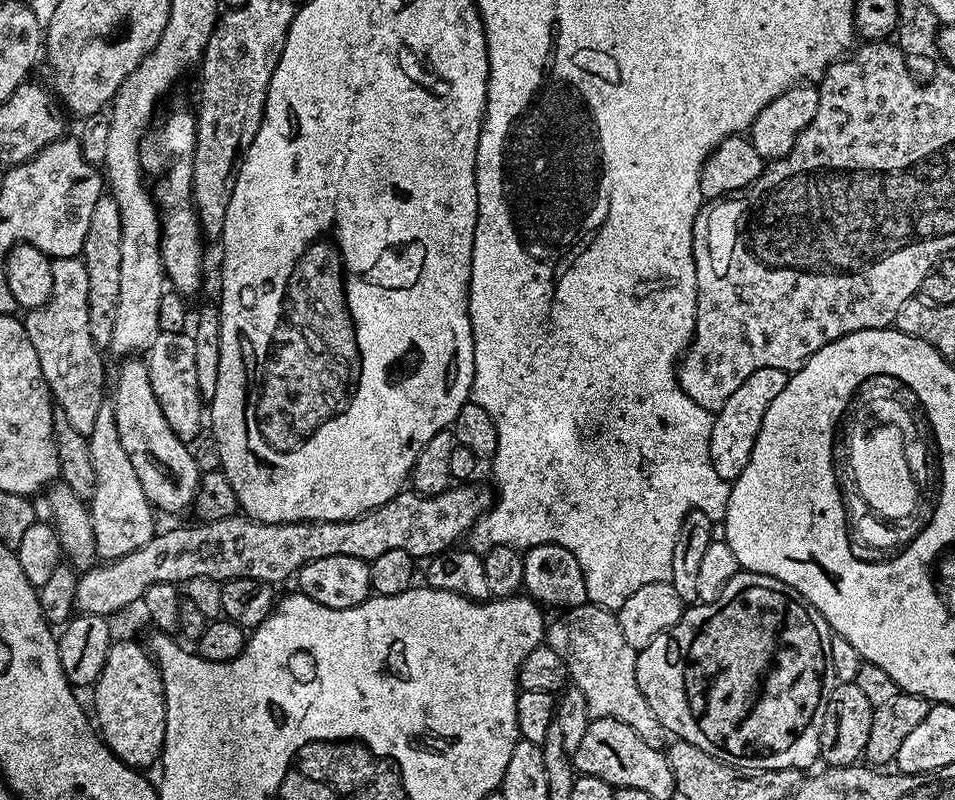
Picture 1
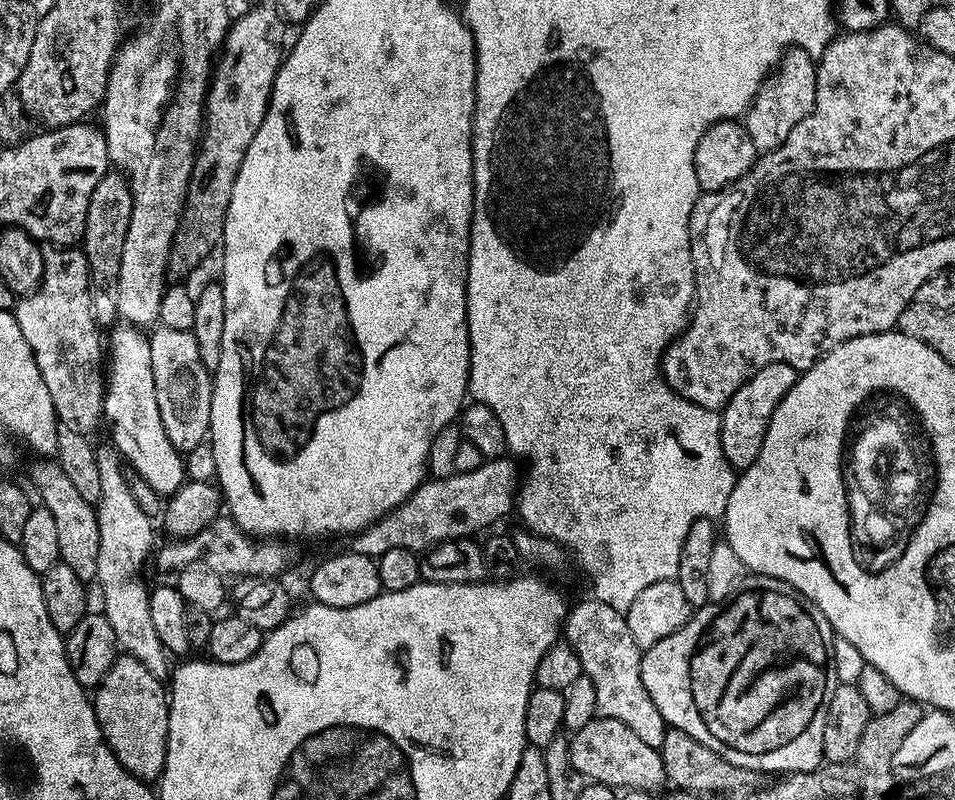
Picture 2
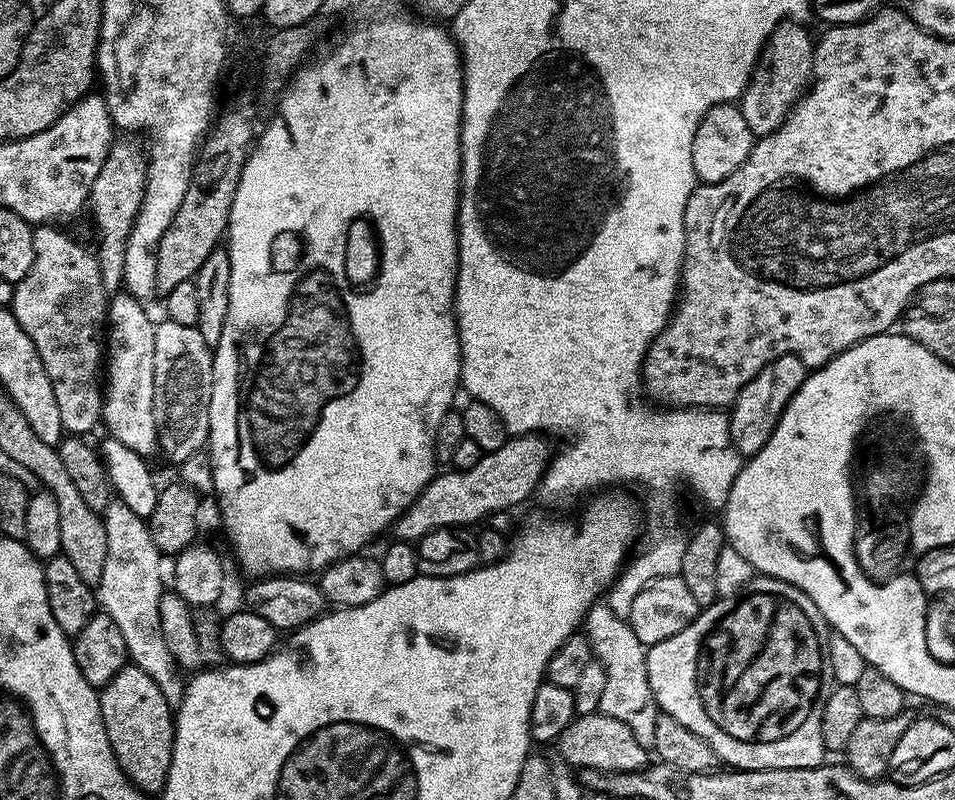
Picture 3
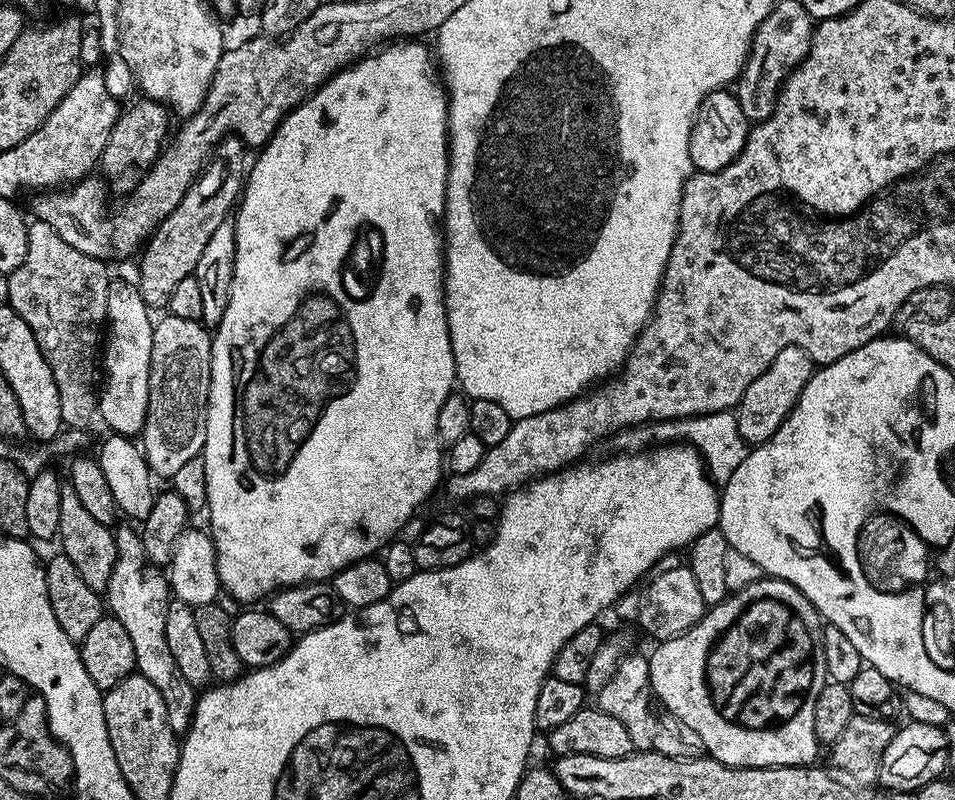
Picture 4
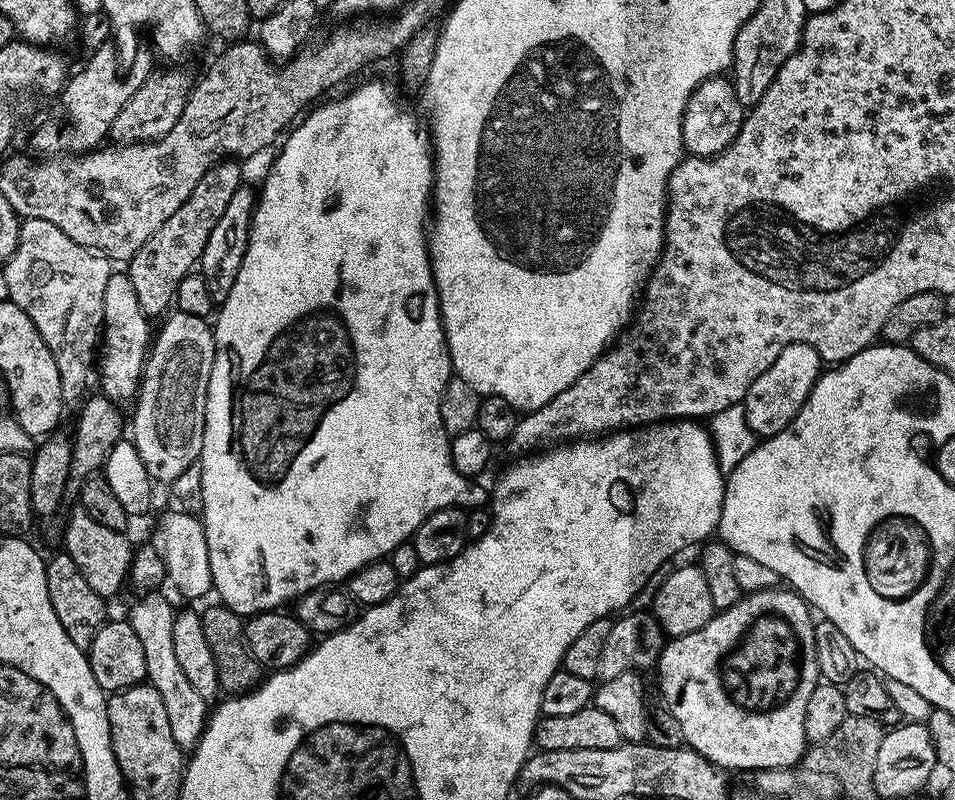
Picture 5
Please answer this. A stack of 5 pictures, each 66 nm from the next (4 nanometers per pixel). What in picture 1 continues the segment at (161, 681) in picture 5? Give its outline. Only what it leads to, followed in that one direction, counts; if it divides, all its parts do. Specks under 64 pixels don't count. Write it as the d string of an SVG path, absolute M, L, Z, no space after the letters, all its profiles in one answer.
M111 403L102 404L98 418L94 421L94 430L87 437L94 470L90 511L96 535L96 555L100 558L119 558L150 542L154 535L154 509L142 490L142 482L138 482L138 474L134 474L134 466L122 447L122 438L118 438L118 426L114 422Z

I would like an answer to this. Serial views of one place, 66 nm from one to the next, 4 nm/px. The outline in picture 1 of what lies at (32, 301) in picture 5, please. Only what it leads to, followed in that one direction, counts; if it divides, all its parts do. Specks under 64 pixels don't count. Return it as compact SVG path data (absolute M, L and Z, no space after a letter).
M71 256L70 258L62 258L61 260L52 260L52 274L54 278L53 290L50 294L47 304L42 308L31 309L23 317L24 329L30 338L30 342L34 342L34 351L38 354L38 366L42 366L42 374L48 383L48 390L52 394L55 407L62 413L66 414L66 419L70 422L70 426L74 426L74 430L78 430L78 434L89 436L94 430L94 421L98 418L98 410L106 398L106 388L104 392L104 360L101 349L96 347L94 338L90 338L90 317L86 314L86 294L90 291L90 285L86 279L86 266L80 256Z

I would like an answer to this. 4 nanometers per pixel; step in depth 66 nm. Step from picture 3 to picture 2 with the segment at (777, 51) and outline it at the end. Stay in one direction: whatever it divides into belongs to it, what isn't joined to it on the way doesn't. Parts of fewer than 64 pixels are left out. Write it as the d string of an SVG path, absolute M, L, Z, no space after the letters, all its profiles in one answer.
M790 48L784 53L780 63L764 81L752 105L742 117L742 123L754 142L757 153L763 154L782 146L790 130L810 114L816 105L816 66L817 61L802 51L801 48Z

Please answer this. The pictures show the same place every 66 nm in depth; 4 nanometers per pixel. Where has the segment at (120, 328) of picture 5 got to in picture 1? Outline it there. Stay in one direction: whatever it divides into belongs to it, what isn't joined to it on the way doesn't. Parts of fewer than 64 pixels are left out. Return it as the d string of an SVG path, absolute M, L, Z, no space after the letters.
M128 358L121 364L124 365L116 376L116 389L110 392L118 438L122 438L122 447L153 509L180 512L195 501L202 475L200 467L196 465L191 447L170 430L170 422L162 415L162 406L158 406L158 398L154 398L154 386L150 386L147 363L140 358Z

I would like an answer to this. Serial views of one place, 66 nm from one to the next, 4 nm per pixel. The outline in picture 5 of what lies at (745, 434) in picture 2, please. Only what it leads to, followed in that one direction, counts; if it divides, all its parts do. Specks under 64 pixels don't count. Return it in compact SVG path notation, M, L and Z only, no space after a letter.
M791 344L754 378L750 390L742 401L746 422L750 430L756 433L757 437L767 438L778 434L792 419L802 410L810 390L816 385L822 375L822 361L818 350L809 344Z

